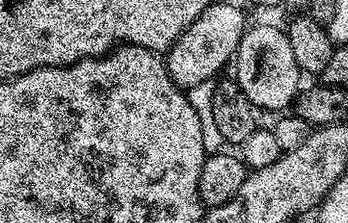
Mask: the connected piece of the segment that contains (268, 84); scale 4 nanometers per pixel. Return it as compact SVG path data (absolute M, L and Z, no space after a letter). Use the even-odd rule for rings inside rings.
M260 24L257 28L249 27L240 39L240 45L234 57L236 85L246 94L246 98L257 110L265 108L268 112L279 113L287 109L301 91L302 71L294 60L287 31L283 27L275 28L272 24Z

